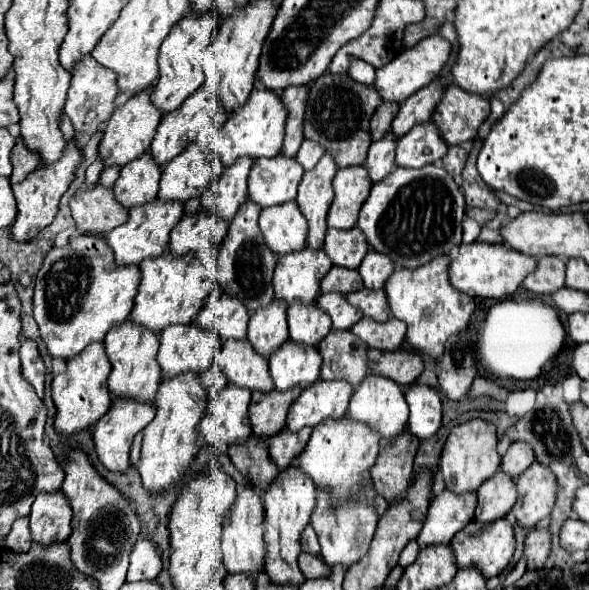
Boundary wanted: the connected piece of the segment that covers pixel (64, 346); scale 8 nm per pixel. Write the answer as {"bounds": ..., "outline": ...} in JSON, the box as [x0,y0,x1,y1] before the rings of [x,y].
{"bounds":[33,233,139,359],"outline":[[[75,233],[67,245],[53,247],[35,277],[33,295],[33,317],[47,351],[53,357],[69,359],[91,341],[103,341],[115,323],[129,317],[139,279],[139,267],[117,267],[113,263],[113,251],[109,251],[103,235]]]}

